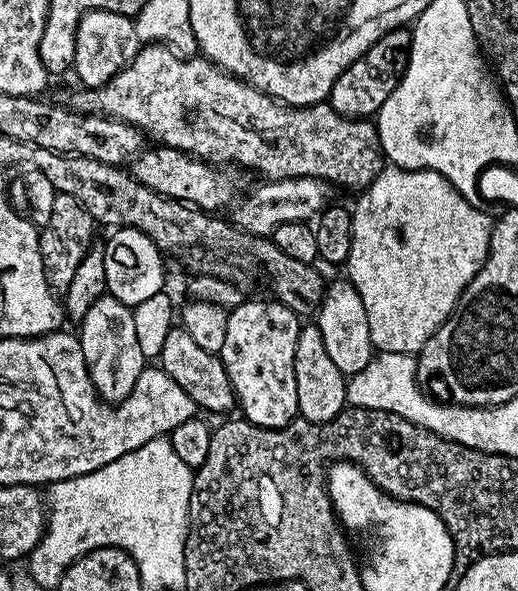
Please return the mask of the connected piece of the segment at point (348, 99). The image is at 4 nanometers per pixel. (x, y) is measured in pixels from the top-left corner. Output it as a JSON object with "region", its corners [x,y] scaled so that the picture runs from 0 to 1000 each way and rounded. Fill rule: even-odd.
{"region":[[[784,46],[743,56],[726,74],[712,78],[703,95],[689,98],[689,105],[664,118],[651,139],[643,139],[635,164],[639,183],[681,203],[722,198],[736,186],[743,166],[751,166],[751,159],[759,159],[759,152],[770,144],[770,134],[782,125],[792,96],[793,56]]]}

